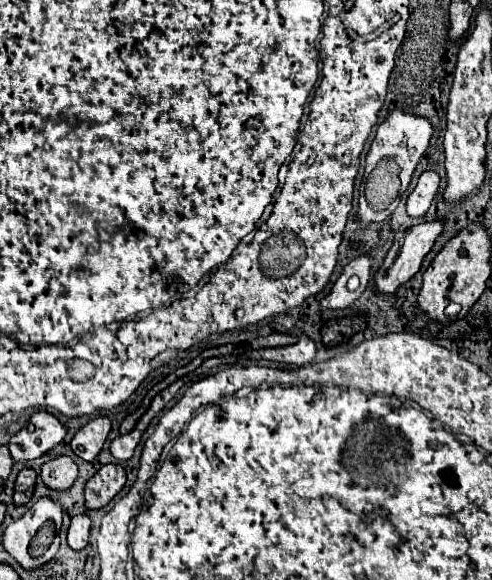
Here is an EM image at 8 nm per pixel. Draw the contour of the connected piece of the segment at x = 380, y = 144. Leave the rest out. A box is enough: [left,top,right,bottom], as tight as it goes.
[363,107,433,193]

